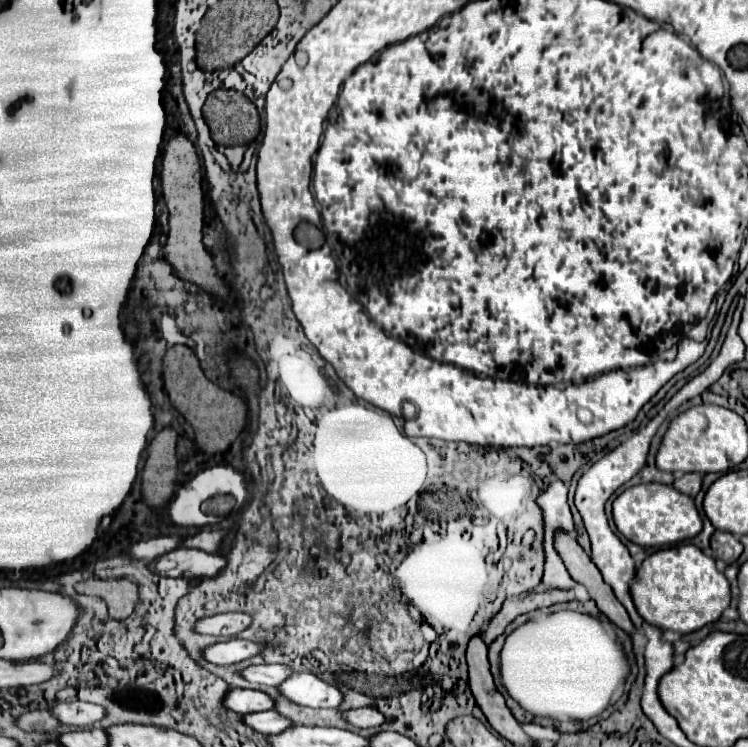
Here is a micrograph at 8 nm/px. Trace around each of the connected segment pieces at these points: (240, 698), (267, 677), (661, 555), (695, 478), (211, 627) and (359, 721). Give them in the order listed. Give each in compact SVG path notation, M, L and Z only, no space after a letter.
M234 688L226 700L224 706L238 714L250 714L250 712L266 712L274 710L274 700L266 692L256 692L256 690L242 690Z
M262 664L262 666L248 666L242 676L250 682L258 682L258 684L266 684L266 686L274 686L278 688L278 684L282 684L282 680L286 680L286 676L292 676L294 670L290 666L282 666L282 664Z
M682 544L682 546L658 550L642 562L642 566L636 572L636 582L632 584L632 598L634 598L634 604L640 612L640 616L648 624L652 624L660 630L666 630L670 626L668 630L674 630L680 634L690 634L710 622L716 622L722 616L722 612L730 606L732 590L730 590L728 578L716 568L716 560L712 556L706 556L694 544Z
M684 474L682 478L674 480L672 484L676 490L688 494L688 496L696 496L700 490L702 490L702 476L700 474Z
M226 612L226 614L216 614L216 616L210 616L210 618L202 618L196 624L196 632L232 638L238 632L250 628L250 624L252 624L252 616L250 614Z
M376 708L350 710L350 712L346 712L346 720L358 728L380 728L386 722L386 718L382 718Z

